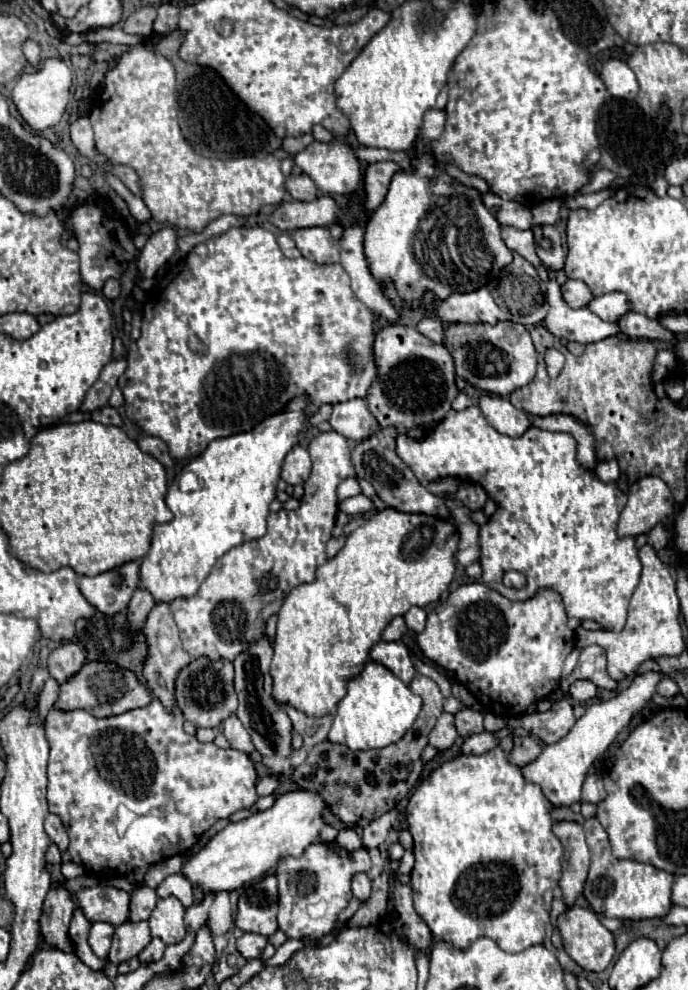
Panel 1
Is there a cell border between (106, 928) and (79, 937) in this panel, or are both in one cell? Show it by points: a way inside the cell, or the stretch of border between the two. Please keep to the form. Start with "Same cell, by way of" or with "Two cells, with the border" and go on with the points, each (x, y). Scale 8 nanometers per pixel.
Two cells, with the border (91, 923), (88, 943), (90, 944), (92, 951), (94, 951), (94, 953), (98, 957), (101, 957), (105, 960)

